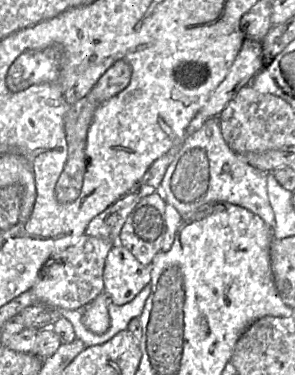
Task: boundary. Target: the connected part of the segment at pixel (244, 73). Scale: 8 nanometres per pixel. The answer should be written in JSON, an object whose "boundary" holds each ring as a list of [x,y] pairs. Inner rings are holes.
{"boundary":[[[245,39],[223,81],[212,92],[208,101],[191,120],[188,131],[200,128],[209,118],[216,118],[228,103],[265,66],[262,41]]]}

